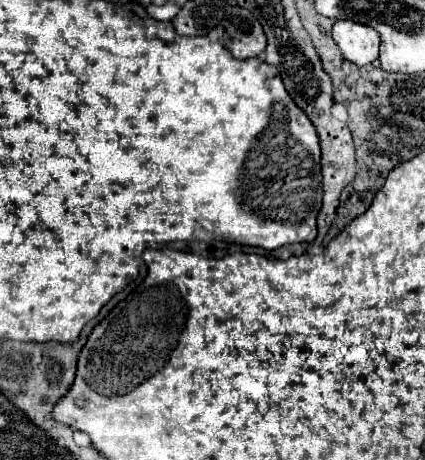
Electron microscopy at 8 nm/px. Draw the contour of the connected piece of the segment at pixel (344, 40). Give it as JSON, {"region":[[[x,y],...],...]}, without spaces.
{"region":[[[337,21],[331,29],[331,35],[343,57],[359,67],[373,63],[379,55],[379,35],[375,35],[371,27],[351,21]]]}

